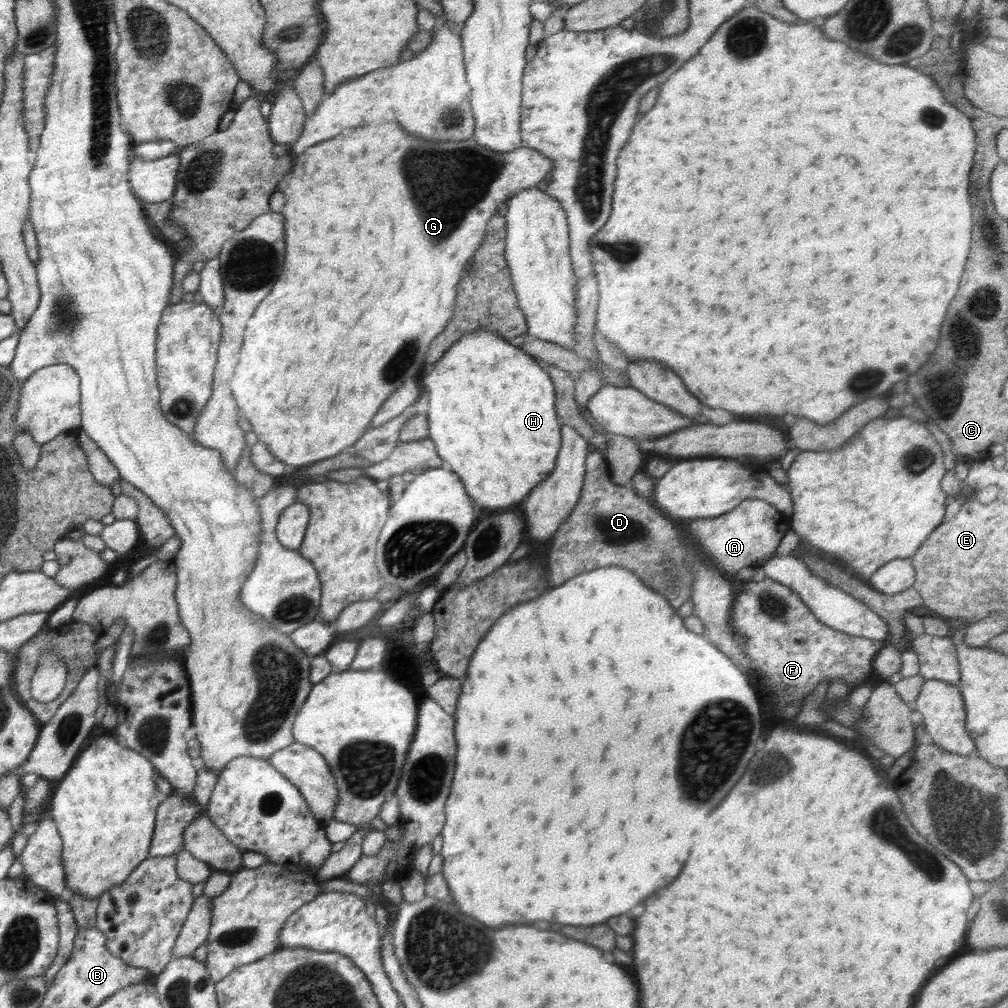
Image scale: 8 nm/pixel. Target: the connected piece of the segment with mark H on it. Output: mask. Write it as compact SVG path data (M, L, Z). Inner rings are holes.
M478 329L471 333L465 334L464 337L456 341L438 361L431 366L425 366L418 376L418 383L428 394L428 411L426 419L428 421L428 438L434 442L437 455L458 477L461 478L462 484L471 500L474 502L477 511L488 509L494 512L505 512L520 507L520 504L532 494L540 482L544 482L547 474L553 471L555 460L557 459L561 445L561 421L556 416L555 409L555 390L549 374L544 369L543 364L538 362L532 355L525 353L522 348L513 346L509 340L502 338L498 333Z

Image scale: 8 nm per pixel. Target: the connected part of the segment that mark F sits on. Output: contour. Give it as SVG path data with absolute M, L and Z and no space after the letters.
M765 576L748 579L733 604L731 630L738 638L746 638L745 652L754 660L782 718L796 716L804 698L824 680L843 680L851 689L867 681L876 653L887 646L884 641L852 636L818 622L796 591Z

